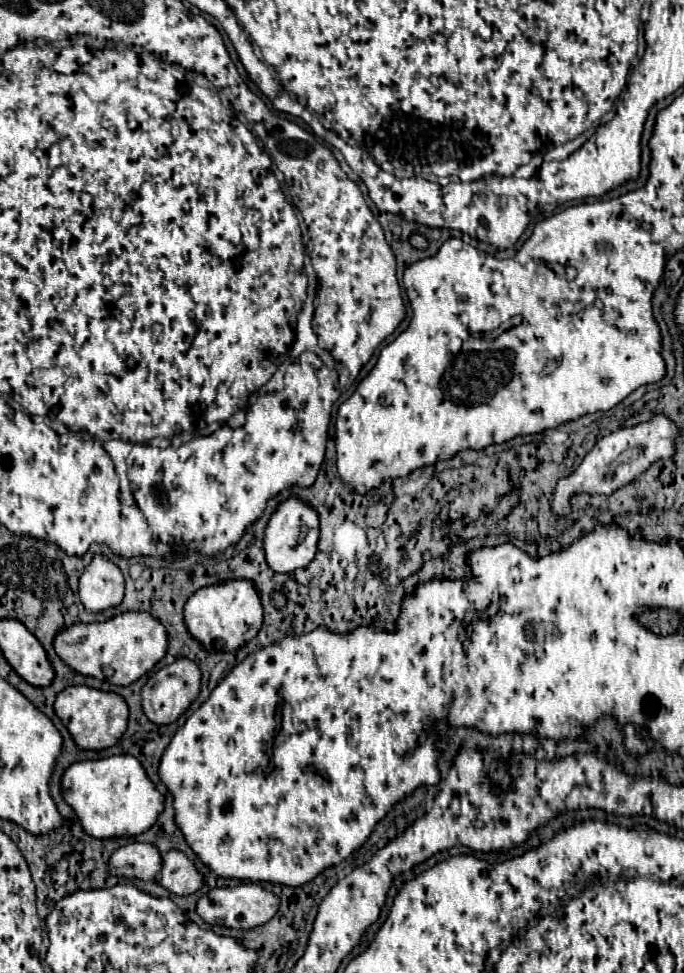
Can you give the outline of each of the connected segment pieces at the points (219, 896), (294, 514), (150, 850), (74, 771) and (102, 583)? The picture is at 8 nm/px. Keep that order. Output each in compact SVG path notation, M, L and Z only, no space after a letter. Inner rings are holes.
M243 883L237 887L211 889L197 901L197 915L209 925L223 925L229 929L251 929L267 923L279 909L279 899L257 883Z
M295 497L287 499L271 515L267 529L265 529L265 557L267 557L269 567L277 573L293 573L301 567L307 567L315 557L317 539L319 539L317 513Z
M129 843L109 857L109 873L115 877L151 881L161 871L161 855L149 843Z
M131 755L73 763L61 777L61 795L75 811L83 831L95 839L137 837L147 831L163 811L163 795L147 779L141 763Z
M95 557L79 579L79 599L91 613L117 607L123 601L125 583L117 565Z

